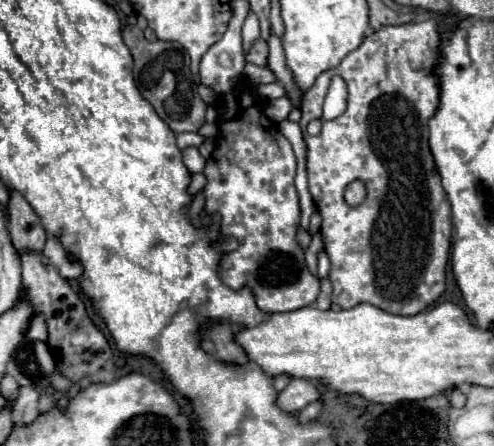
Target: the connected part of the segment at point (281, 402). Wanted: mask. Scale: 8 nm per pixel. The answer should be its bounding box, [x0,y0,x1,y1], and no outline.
[276,380,318,412]

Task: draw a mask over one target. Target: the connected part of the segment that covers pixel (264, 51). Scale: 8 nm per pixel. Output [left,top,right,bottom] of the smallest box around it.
[246,38,268,66]

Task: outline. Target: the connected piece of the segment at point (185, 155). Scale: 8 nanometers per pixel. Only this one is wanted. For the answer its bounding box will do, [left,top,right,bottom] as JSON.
[182,146,206,172]

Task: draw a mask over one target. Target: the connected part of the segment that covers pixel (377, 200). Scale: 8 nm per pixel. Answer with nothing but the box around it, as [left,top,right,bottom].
[300,18,452,316]

